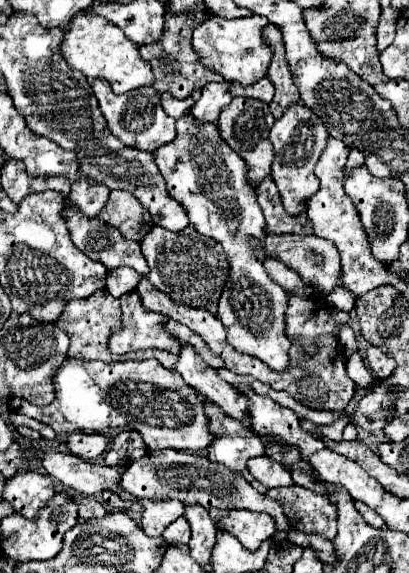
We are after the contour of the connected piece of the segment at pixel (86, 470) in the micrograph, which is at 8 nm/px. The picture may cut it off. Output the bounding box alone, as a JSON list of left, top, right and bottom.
[38,451,136,499]

